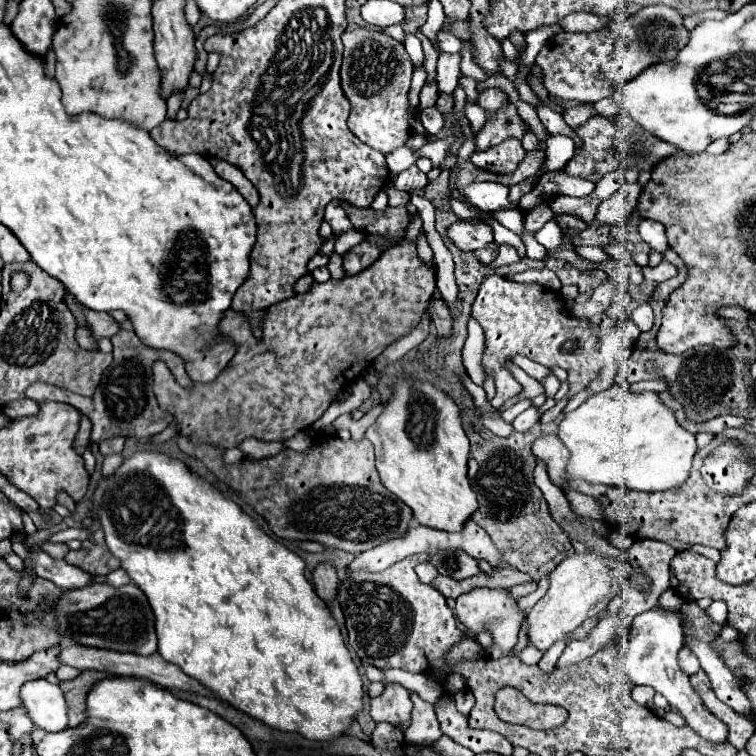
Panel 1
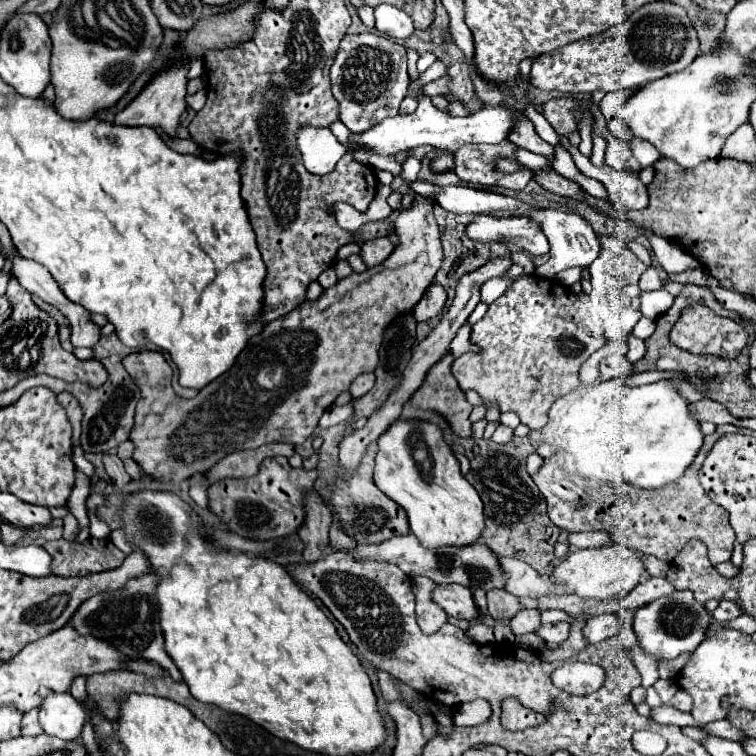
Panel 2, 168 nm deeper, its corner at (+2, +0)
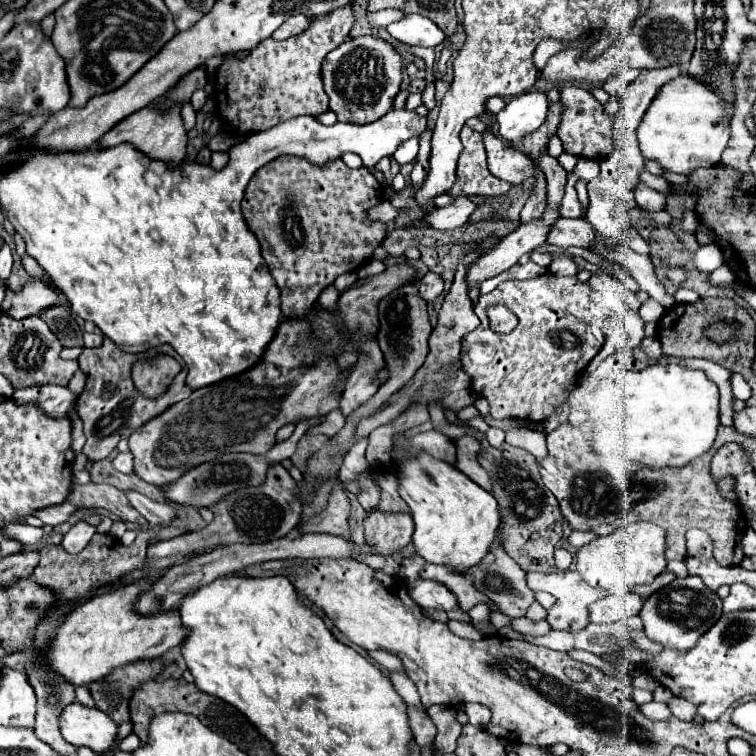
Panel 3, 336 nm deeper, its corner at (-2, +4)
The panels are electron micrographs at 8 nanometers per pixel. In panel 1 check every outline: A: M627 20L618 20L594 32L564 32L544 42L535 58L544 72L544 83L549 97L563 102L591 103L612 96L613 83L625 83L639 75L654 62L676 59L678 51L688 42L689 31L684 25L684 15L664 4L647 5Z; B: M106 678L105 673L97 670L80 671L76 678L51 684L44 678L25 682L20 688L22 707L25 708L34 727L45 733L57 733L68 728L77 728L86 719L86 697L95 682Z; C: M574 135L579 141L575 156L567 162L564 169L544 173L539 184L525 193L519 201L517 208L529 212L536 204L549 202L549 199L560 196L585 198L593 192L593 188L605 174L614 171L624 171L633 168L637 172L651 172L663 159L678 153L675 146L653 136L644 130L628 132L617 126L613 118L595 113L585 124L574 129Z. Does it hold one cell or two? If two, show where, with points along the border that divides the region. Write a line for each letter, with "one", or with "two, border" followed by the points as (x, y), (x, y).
A: one
B: two, border (58, 684), (67, 707), (68, 726)
C: two, border (564, 168), (564, 172), (568, 176), (588, 178), (592, 182)

